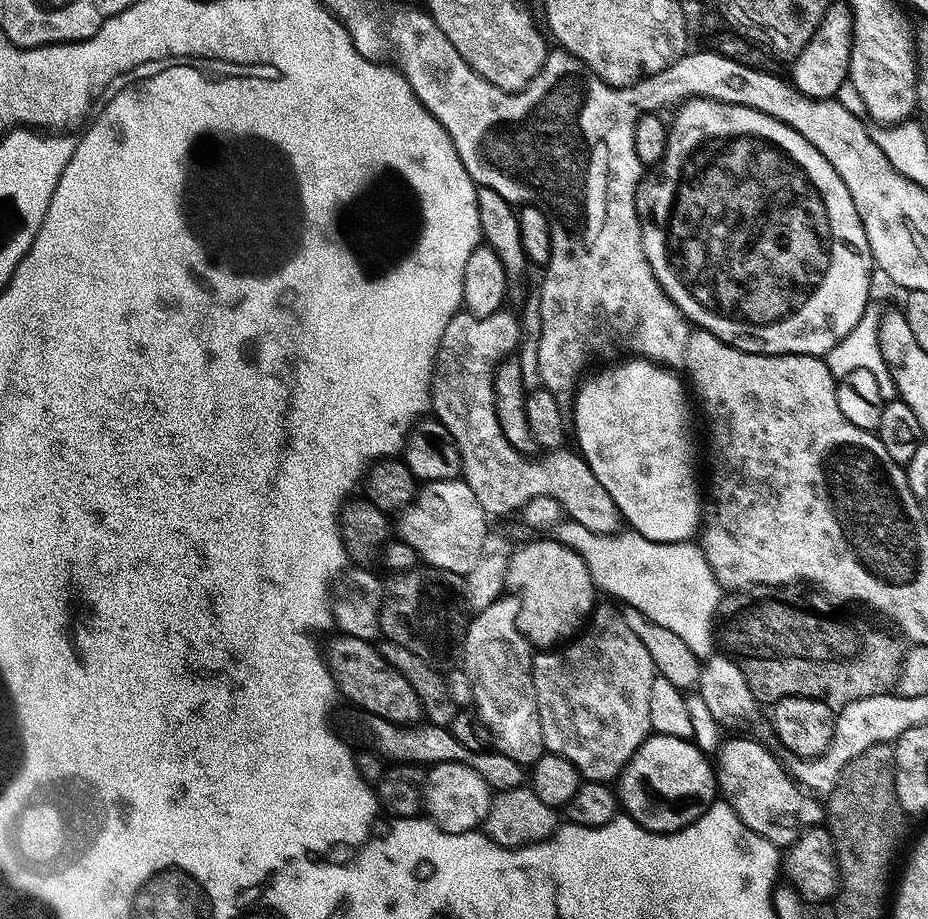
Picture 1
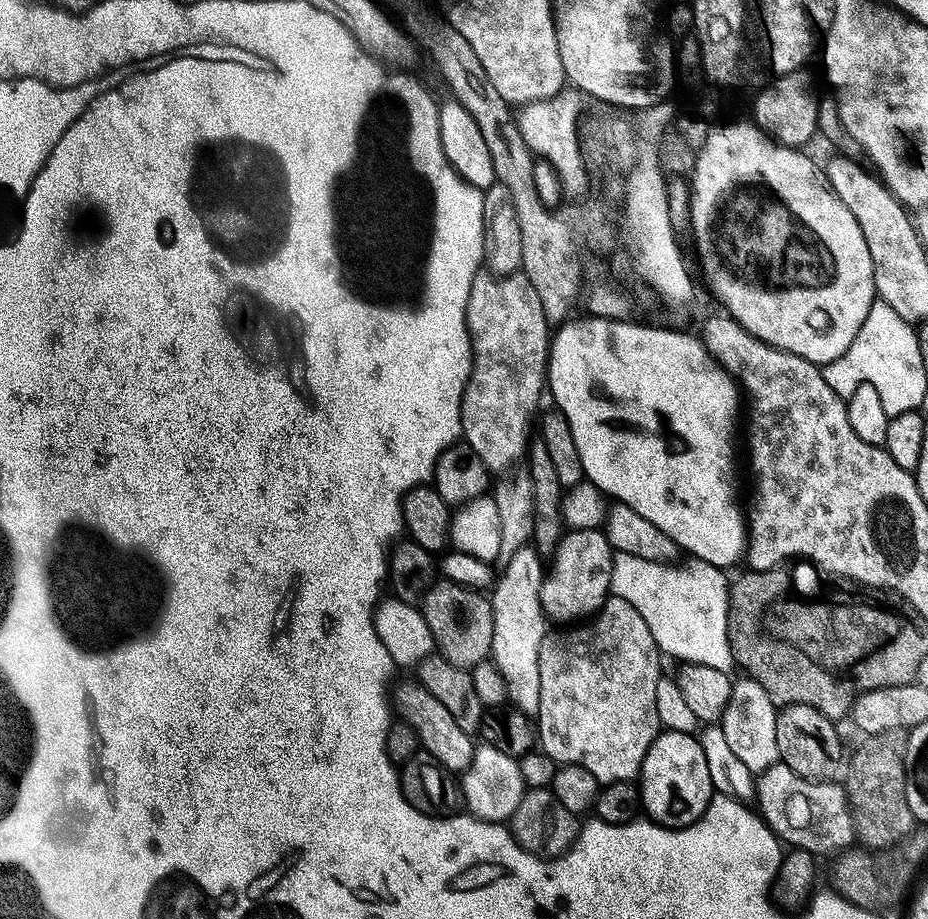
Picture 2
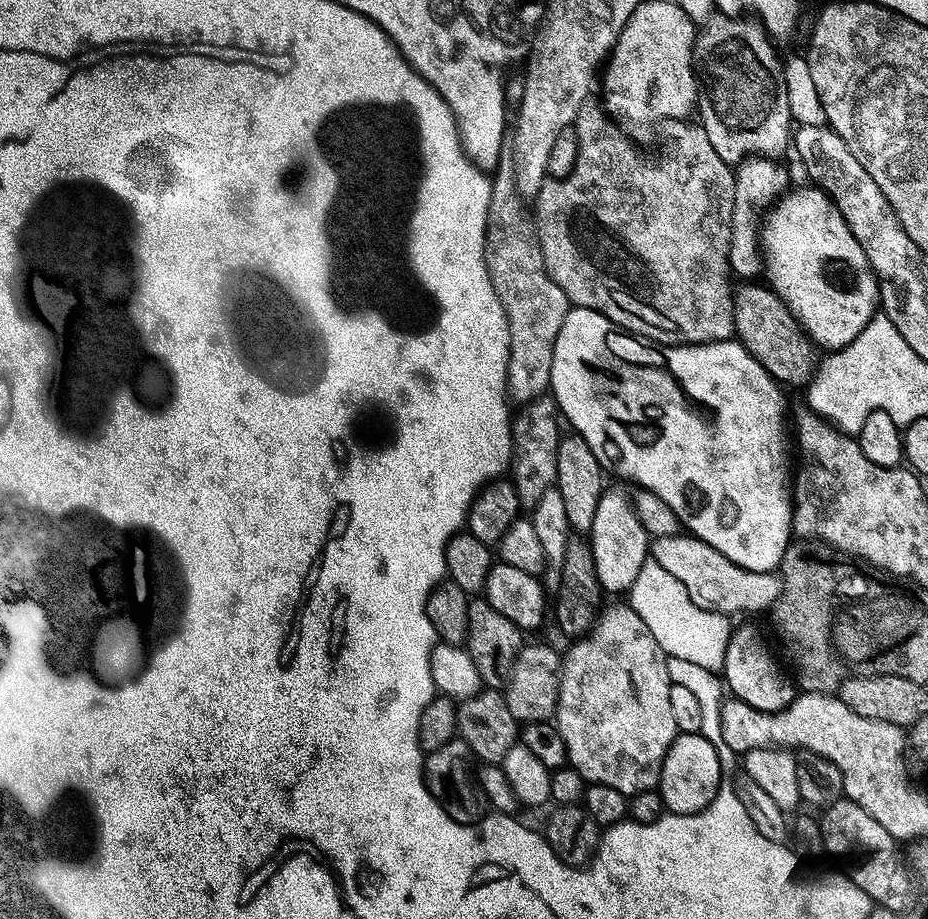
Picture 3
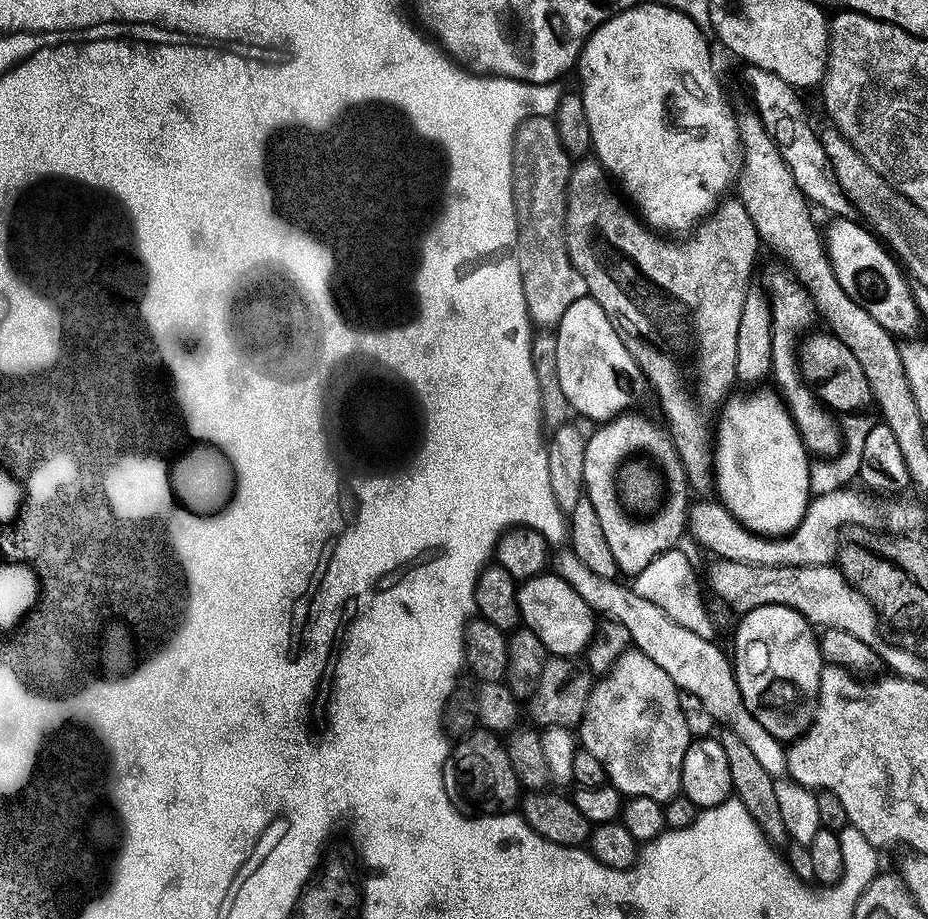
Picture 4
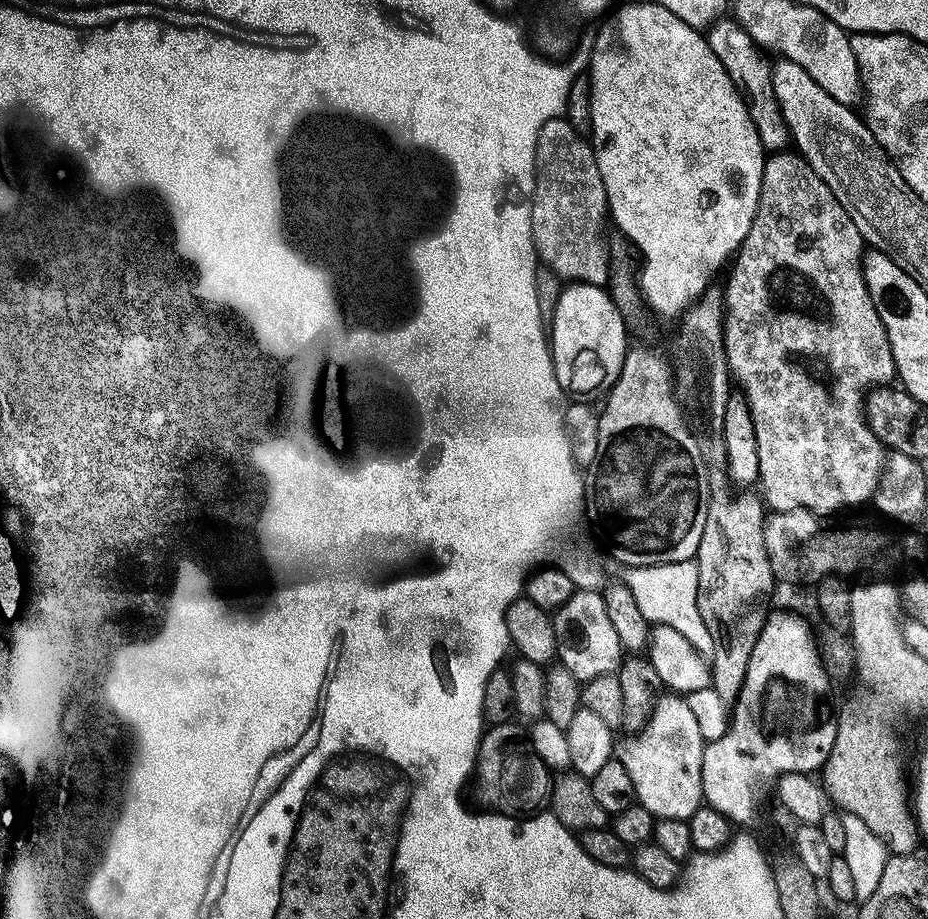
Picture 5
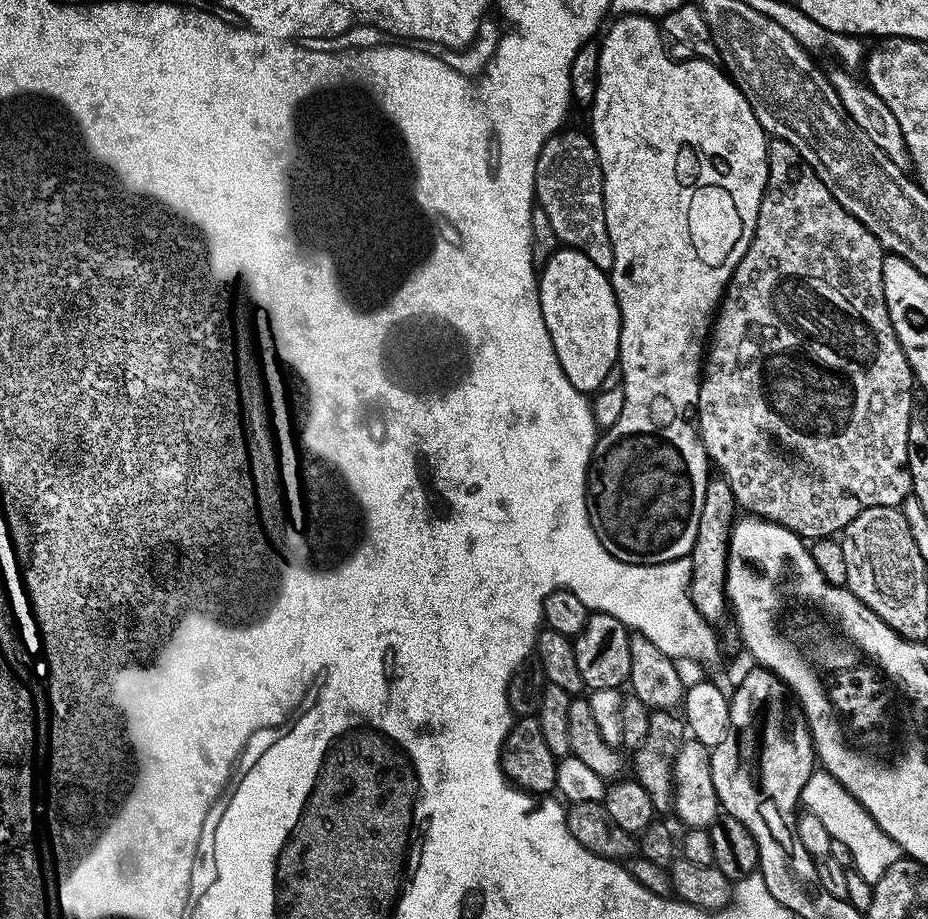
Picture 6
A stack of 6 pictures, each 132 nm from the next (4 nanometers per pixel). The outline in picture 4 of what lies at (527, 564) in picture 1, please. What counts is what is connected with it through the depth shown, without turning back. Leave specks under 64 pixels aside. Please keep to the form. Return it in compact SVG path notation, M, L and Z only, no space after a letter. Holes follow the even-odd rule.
M621 414L601 423L593 436L587 437L586 466L584 467L584 491L587 500L598 510L598 522L602 522L602 534L606 534L606 546L614 556L621 573L634 578L661 552L677 547L686 532L688 515L688 487L690 481L678 450L672 444L671 435L644 416Z

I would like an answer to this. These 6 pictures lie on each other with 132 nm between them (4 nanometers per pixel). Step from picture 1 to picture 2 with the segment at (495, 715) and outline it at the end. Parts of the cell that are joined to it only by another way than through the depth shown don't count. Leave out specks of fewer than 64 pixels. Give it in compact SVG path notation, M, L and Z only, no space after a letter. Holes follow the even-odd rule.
M532 546L517 550L508 564L503 565L502 573L490 592L492 602L492 651L491 663L502 674L508 688L507 699L511 707L523 712L525 716L535 717L540 701L538 682L538 650L546 631L544 607L540 601L540 591L546 571L541 553Z

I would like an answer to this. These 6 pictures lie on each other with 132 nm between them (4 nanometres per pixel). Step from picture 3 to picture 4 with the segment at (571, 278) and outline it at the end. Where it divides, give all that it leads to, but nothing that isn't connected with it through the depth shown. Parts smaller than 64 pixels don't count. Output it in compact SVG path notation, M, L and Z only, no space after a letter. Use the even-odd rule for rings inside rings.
M595 158L581 159L573 167L568 179L568 195L564 197L564 245L568 251L568 257L572 265L582 274L588 287L588 295L602 310L606 310L606 318L616 327L616 332L620 335L620 341L626 346L626 350L636 361L636 367L646 379L652 383L652 388L656 391L656 396L660 399L660 408L664 411L664 416L668 419L666 423L667 431L672 438L672 444L678 450L680 461L684 464L684 471L687 472L689 481L696 482L710 472L710 465L714 460L714 421L729 395L728 387L736 380L736 355L738 354L738 322L742 318L742 302L744 295L748 291L748 278L752 274L752 263L756 260L756 251L762 248L762 241L758 230L754 226L751 214L745 201L739 198L725 198L717 203L716 211L710 216L704 217L695 228L691 229L689 238L685 244L675 244L675 239L661 238L653 229L649 228L639 215L619 195L608 189L610 177L604 171L600 161Z

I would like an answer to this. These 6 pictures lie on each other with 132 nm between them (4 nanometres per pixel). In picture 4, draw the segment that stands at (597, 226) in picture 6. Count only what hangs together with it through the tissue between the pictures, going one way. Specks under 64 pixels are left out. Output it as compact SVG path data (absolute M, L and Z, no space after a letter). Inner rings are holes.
M532 116L520 124L516 132L516 149L512 155L512 193L516 195L516 242L515 251L520 261L522 294L526 298L528 318L536 326L555 326L562 314L588 295L586 280L570 262L564 245L564 197L568 195L568 179L574 160L568 156L559 141L555 119L552 116Z

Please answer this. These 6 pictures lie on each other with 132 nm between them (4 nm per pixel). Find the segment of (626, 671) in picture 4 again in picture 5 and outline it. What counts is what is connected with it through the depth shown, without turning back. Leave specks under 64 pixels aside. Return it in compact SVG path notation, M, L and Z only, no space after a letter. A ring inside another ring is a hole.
M680 694L664 695L668 696L660 696L655 701L651 716L636 732L637 736L615 741L614 756L622 762L622 766L626 766L630 780L634 782L636 800L643 808L650 810L650 814L657 818L687 821L704 802L702 762L706 741L702 738L700 727L686 722L687 699ZM656 727L665 727L660 737L656 737Z

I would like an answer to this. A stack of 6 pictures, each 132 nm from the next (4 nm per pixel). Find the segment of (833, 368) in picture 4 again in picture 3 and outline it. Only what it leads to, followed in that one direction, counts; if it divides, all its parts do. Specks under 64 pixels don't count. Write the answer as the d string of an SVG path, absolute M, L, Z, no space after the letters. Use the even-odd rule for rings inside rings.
M744 282L733 291L733 333L744 349L755 358L777 383L805 387L815 375L820 356L815 345L803 336L799 324L772 289L758 282Z

